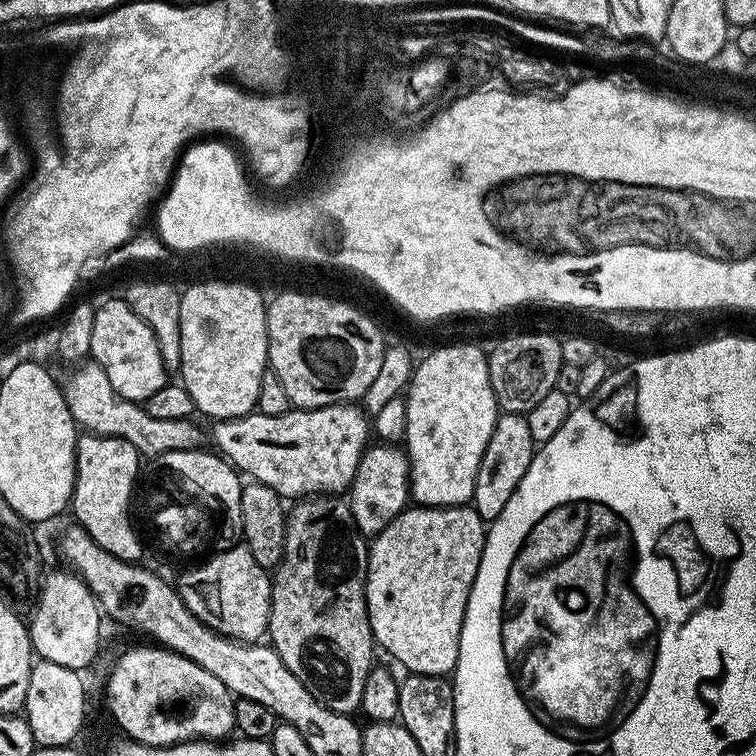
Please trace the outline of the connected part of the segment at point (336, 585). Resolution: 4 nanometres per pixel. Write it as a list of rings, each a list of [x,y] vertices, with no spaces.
[[[317,494],[293,504],[296,505],[293,508],[291,505],[286,516],[288,529],[284,557],[274,570],[266,636],[291,674],[305,684],[306,689],[322,706],[338,714],[352,716],[361,711],[366,678],[374,667],[374,641],[364,593],[370,544],[356,528],[352,507],[347,499],[336,494]]]

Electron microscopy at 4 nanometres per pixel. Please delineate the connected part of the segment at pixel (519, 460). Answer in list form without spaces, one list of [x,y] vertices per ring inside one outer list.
[[[504,412],[497,415],[496,425],[490,434],[490,442],[486,442],[486,450],[482,454],[482,462],[478,466],[476,489],[470,504],[476,509],[485,522],[491,522],[506,510],[506,502],[510,502],[510,494],[518,490],[518,482],[530,470],[532,457],[536,455],[538,445],[530,438],[530,426],[527,415],[519,412]]]

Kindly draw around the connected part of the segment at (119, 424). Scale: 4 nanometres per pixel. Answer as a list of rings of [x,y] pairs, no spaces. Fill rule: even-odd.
[[[84,362],[73,367],[72,373],[62,380],[64,401],[70,410],[72,419],[85,433],[98,436],[114,436],[133,444],[141,457],[159,458],[163,452],[199,448],[206,440],[206,432],[199,428],[195,419],[163,420],[150,418],[146,410],[134,400],[127,400],[118,395],[114,386],[110,386],[110,378],[106,378],[106,370],[95,362]]]

